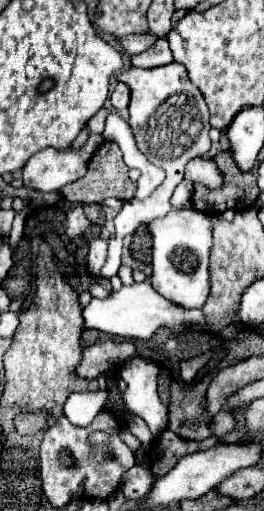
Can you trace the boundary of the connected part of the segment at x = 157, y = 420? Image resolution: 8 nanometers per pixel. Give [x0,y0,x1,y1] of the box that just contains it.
[120,356,168,437]

